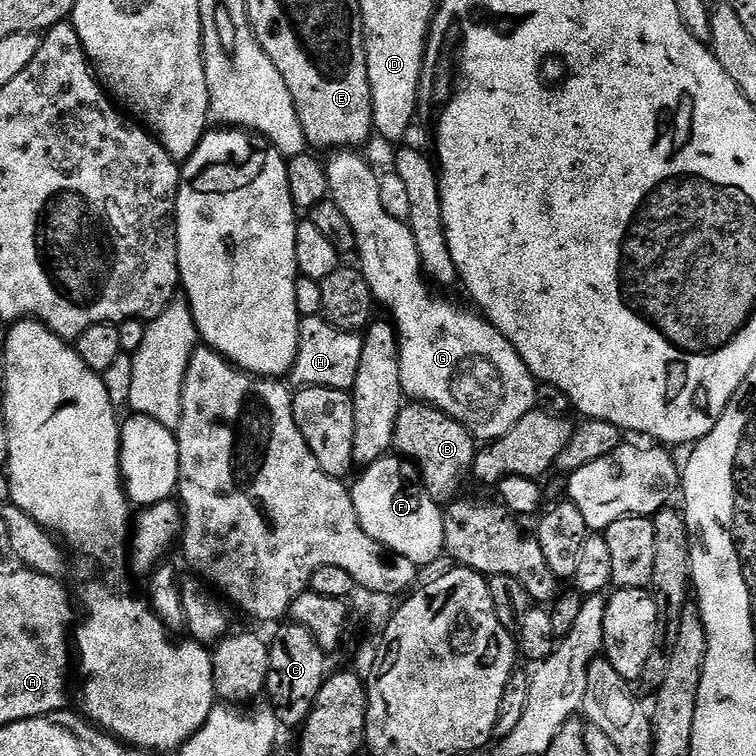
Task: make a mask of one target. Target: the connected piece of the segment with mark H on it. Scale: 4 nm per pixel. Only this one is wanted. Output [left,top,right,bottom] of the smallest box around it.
[290,315,363,392]

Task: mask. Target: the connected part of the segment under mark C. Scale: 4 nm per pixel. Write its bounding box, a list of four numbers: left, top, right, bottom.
[266,622,328,729]

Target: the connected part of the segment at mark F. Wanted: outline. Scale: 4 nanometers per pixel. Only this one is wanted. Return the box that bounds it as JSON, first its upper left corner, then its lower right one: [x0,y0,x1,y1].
[351,454,445,566]

